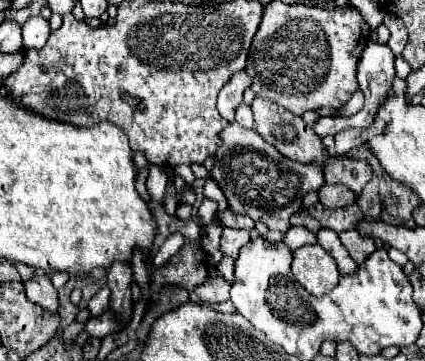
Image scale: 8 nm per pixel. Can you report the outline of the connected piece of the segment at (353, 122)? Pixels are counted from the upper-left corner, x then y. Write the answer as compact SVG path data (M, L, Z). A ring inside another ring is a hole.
M375 42L367 44L357 66L358 86L365 97L363 110L357 112L353 118L335 122L331 126L333 132L331 136L349 128L355 130L369 128L369 122L373 122L373 114L377 112L377 102L381 102L385 94L391 94L391 82L395 78L393 60L395 56L387 44L375 44Z

